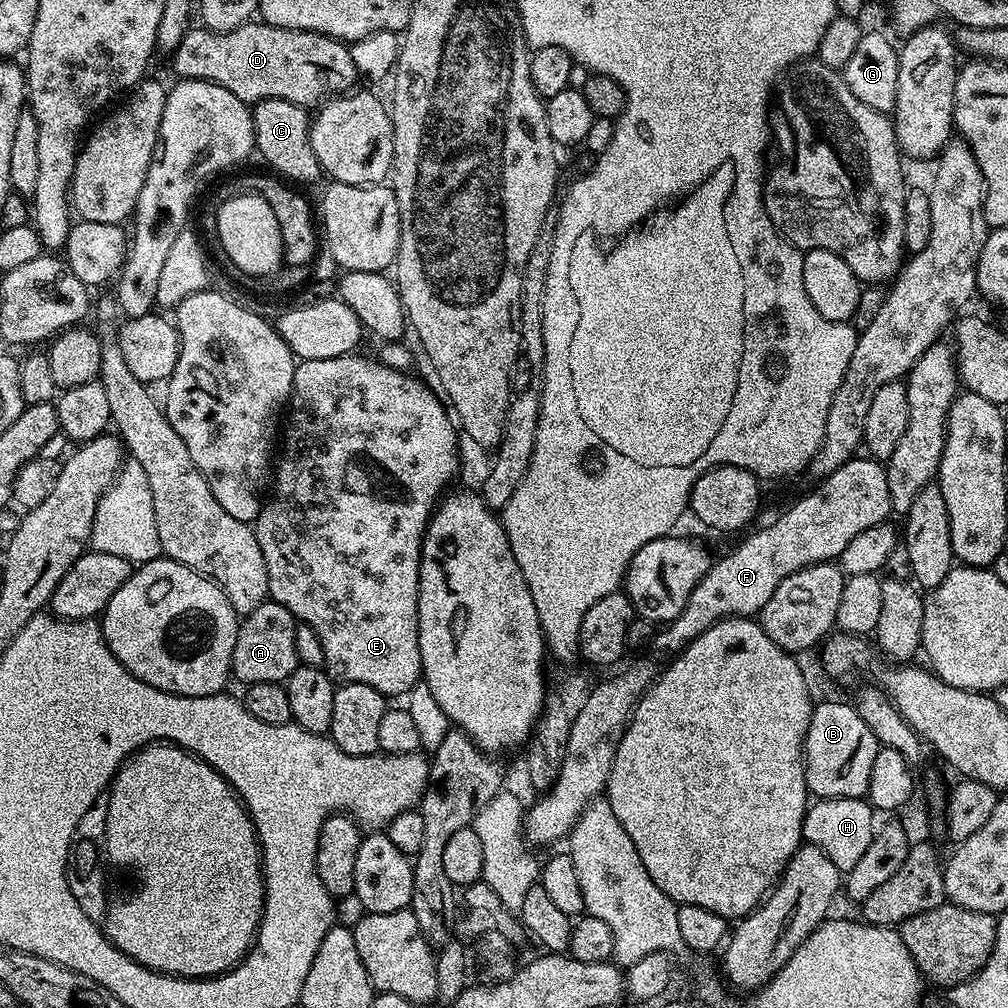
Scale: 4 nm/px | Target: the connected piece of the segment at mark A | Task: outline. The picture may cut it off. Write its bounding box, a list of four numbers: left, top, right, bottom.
[231,602,298,686]

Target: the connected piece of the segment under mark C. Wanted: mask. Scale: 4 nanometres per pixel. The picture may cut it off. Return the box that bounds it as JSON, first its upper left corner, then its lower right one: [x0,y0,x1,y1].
[252,100,321,185]

